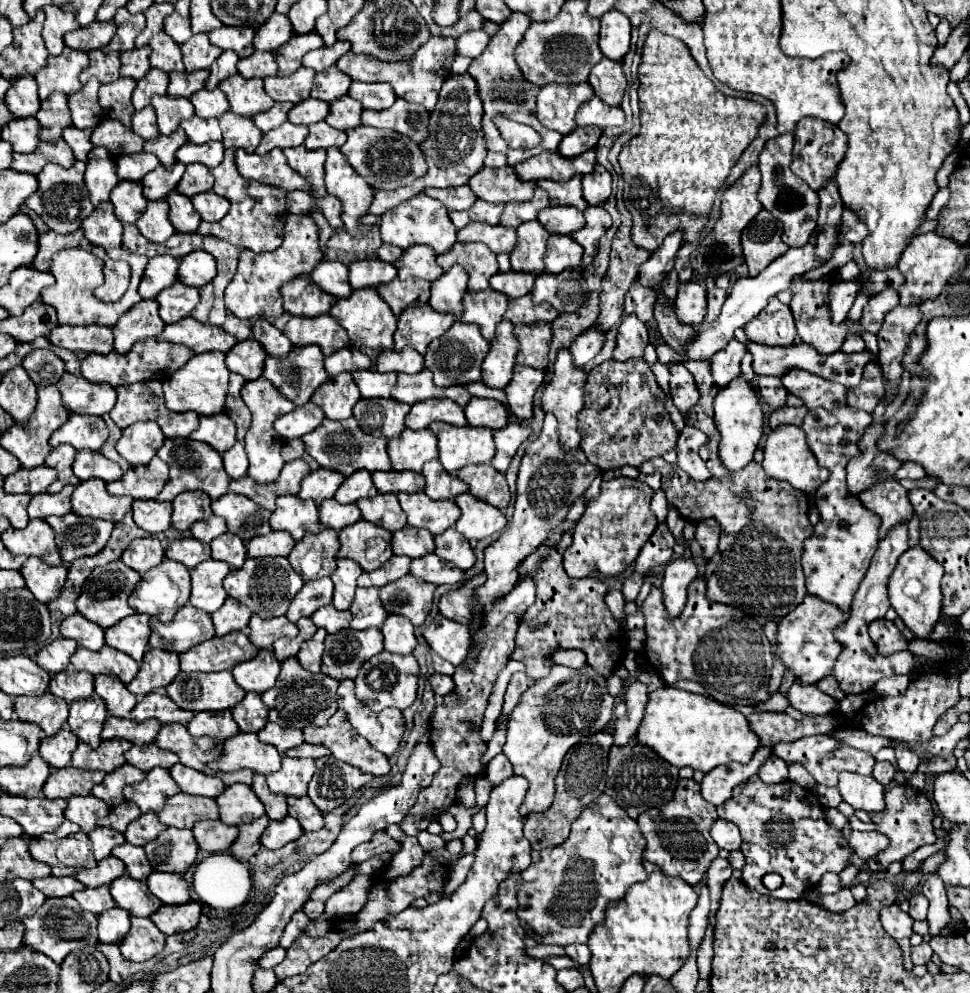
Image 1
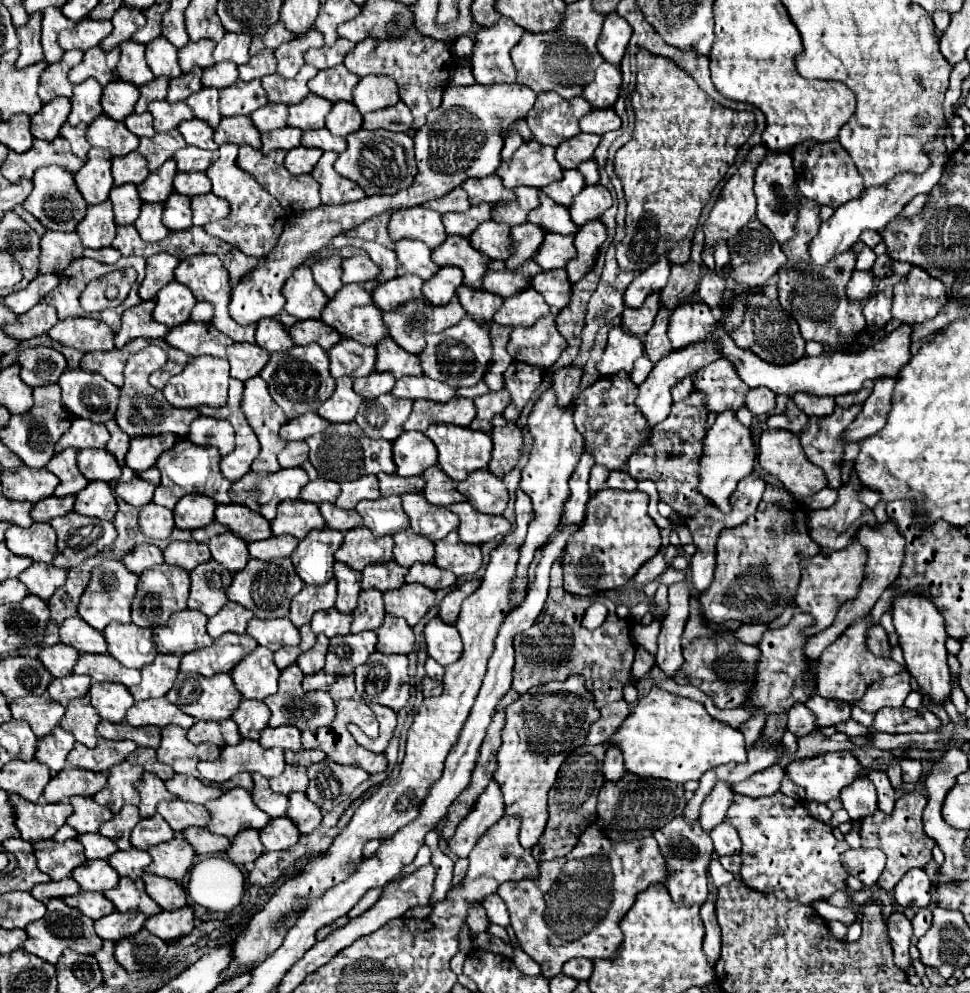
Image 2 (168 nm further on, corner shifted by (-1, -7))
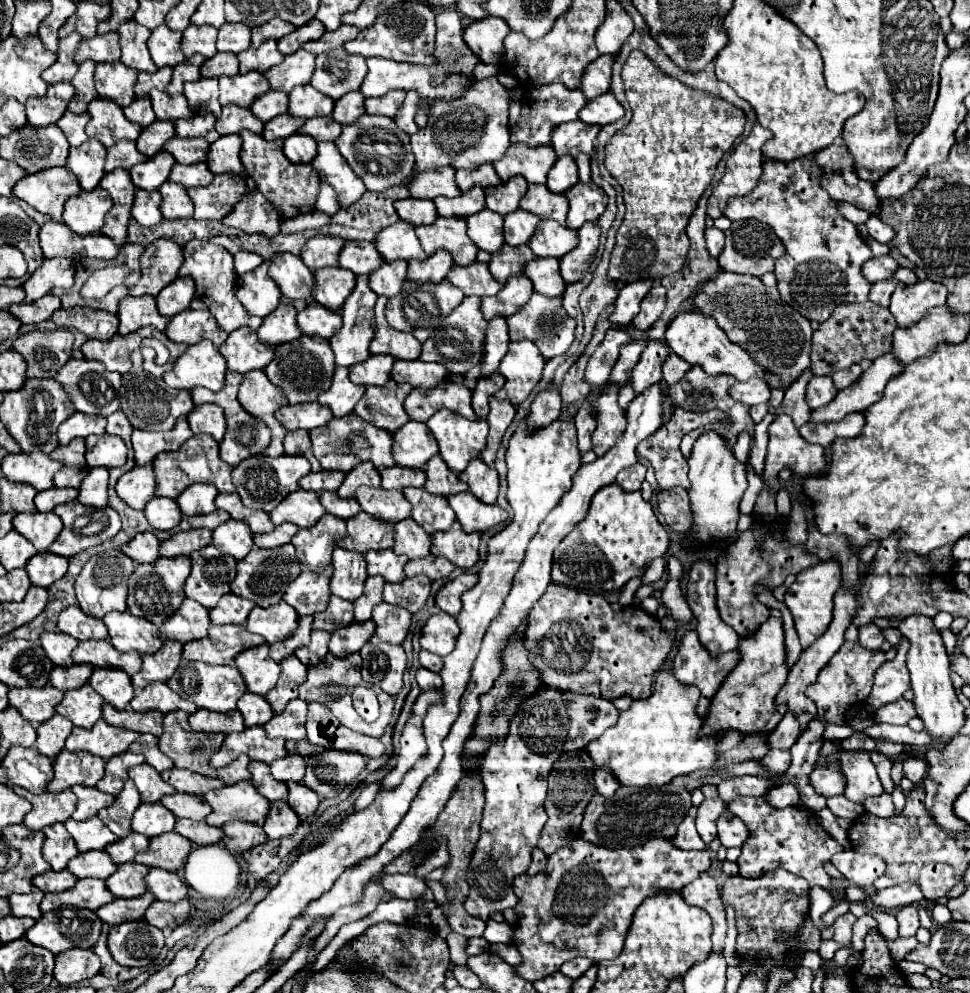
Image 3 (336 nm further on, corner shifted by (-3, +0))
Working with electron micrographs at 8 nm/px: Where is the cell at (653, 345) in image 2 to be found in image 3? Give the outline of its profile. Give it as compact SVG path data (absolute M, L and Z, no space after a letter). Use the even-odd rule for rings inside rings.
M647 341L647 347L641 353L641 359L633 369L635 393L641 393L649 385L661 381L661 367L663 367L663 361L667 361L669 355L671 355L671 349L665 343Z

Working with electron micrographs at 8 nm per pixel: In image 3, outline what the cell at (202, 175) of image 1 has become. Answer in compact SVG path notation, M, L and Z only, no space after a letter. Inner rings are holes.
M175 163L169 181L179 183L183 187L201 187L201 185L209 185L213 179L213 173L207 169L205 163L195 163L195 165L181 165Z

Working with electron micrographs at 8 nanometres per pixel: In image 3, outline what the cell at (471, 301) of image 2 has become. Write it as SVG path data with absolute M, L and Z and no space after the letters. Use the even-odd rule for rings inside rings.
M475 261L473 265L467 265L467 267L455 265L455 269L447 275L447 279L455 287L459 287L465 295L477 295L477 297L493 297L503 287L491 277L489 265L481 261Z

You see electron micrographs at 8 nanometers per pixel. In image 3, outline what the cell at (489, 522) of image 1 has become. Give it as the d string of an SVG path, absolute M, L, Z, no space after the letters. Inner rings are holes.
M469 491L449 497L449 505L457 513L457 521L463 525L465 533L481 533L509 519L505 509L499 505L487 505Z

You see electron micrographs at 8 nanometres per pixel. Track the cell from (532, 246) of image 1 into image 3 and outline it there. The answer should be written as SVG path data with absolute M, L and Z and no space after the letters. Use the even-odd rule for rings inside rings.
M517 209L515 213L509 213L505 217L505 241L513 247L519 247L519 245L527 243L533 237L539 223L541 223L539 217L535 217L533 213L527 213L523 209Z

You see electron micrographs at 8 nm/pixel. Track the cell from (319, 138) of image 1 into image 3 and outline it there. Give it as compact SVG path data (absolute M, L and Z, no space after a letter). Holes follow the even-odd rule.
M313 117L307 119L303 125L303 133L313 137L315 141L335 141L341 135L341 125L333 117ZM337 135L337 137L329 137Z

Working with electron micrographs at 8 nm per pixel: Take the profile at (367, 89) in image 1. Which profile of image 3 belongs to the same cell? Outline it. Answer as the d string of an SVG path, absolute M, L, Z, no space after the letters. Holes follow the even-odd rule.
M443 9L437 13L437 47L435 47L439 63L435 67L421 67L421 65L405 65L405 63L395 63L387 61L381 57L369 59L367 61L367 77L361 85L361 93L365 97L379 97L395 89L415 89L419 91L421 108L415 115L415 121L419 127L427 125L427 115L429 107L435 99L453 99L463 93L465 87L471 85L473 81L473 67L479 63L479 59L469 51L469 47L463 41L463 27L459 13L455 9Z

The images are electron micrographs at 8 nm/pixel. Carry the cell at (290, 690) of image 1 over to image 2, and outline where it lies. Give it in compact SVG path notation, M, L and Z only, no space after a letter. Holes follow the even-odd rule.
M291 664L289 668L281 670L277 694L263 700L271 710L269 726L275 728L275 726L291 724L291 726L297 726L299 730L305 730L305 728L319 728L323 724L329 724L329 720L333 720L335 708L333 708L331 696L327 692L303 692L301 680L303 680L303 672L297 668L297 664Z

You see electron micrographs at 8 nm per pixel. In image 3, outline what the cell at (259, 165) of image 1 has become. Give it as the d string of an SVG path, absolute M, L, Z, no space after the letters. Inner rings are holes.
M241 131L239 133L243 139L243 149L241 149L241 161L245 165L247 175L255 181L255 187L279 209L283 217L295 217L303 213L311 213L319 195L319 185L321 177L311 169L311 165L295 165L287 161L283 155L283 141L265 141L261 135L255 135L251 131Z

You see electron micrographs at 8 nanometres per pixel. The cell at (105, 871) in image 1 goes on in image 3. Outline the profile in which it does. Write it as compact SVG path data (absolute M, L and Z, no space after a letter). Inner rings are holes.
M87 851L87 853L79 853L75 859L71 859L67 869L77 879L83 879L83 877L105 879L111 873L115 873L117 865L111 861L111 857L105 851Z

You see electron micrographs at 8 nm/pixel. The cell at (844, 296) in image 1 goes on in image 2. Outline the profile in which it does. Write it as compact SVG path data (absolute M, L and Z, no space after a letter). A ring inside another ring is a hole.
M855 270L849 284L847 284L847 296L849 300L857 300L863 302L871 296L871 292L875 290L875 276L871 270Z

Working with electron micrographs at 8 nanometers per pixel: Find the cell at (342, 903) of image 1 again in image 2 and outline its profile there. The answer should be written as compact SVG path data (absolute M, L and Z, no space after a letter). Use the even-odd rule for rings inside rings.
M371 888L361 900L359 900L359 904L347 914L349 918L355 918L355 916L359 916L361 912L365 912L365 910L369 910L377 900L379 900L379 896L381 896L381 888Z

